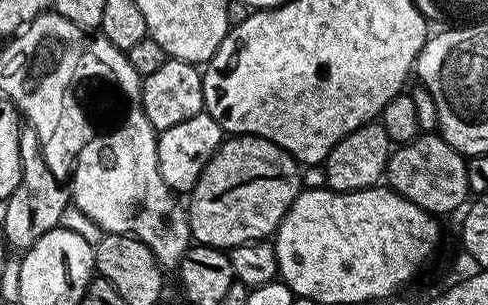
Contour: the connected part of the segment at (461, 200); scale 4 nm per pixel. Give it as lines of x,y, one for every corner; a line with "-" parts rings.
423,132
411,142
396,145
387,162
385,182
390,189
405,196
405,200
436,216
462,211
471,194
467,158
458,154
438,132

